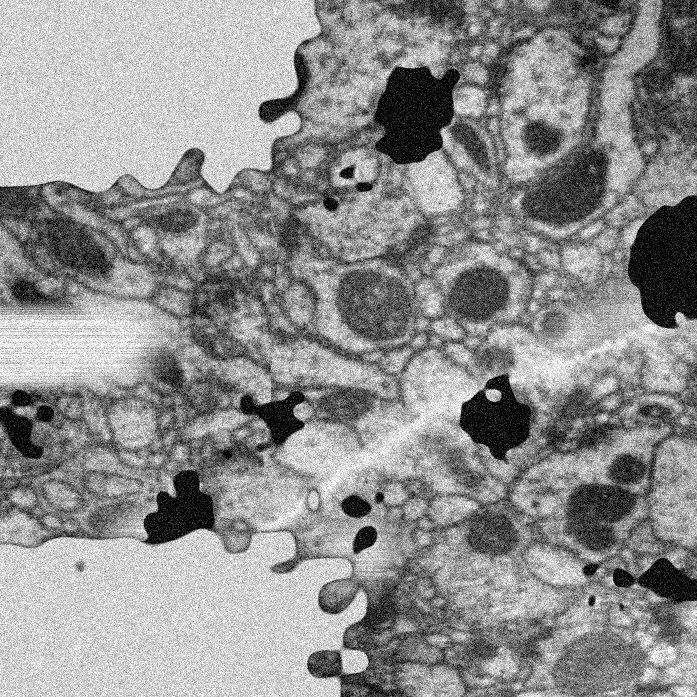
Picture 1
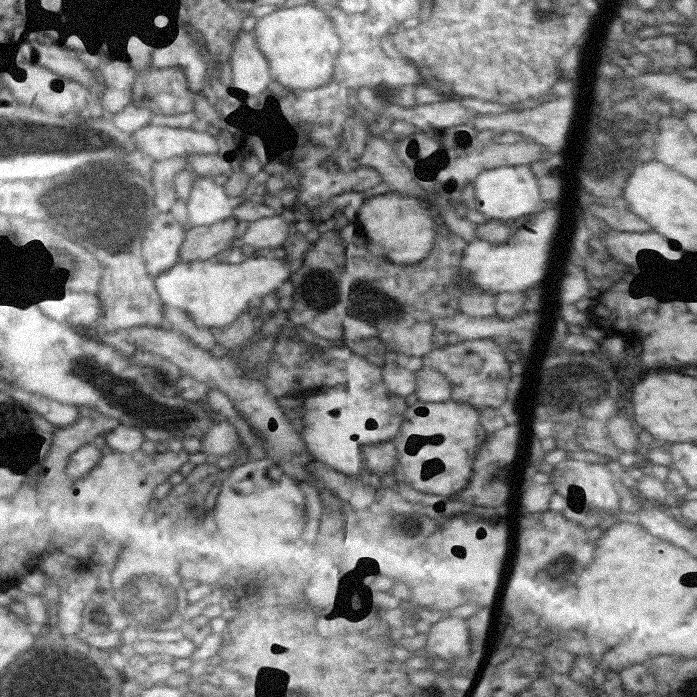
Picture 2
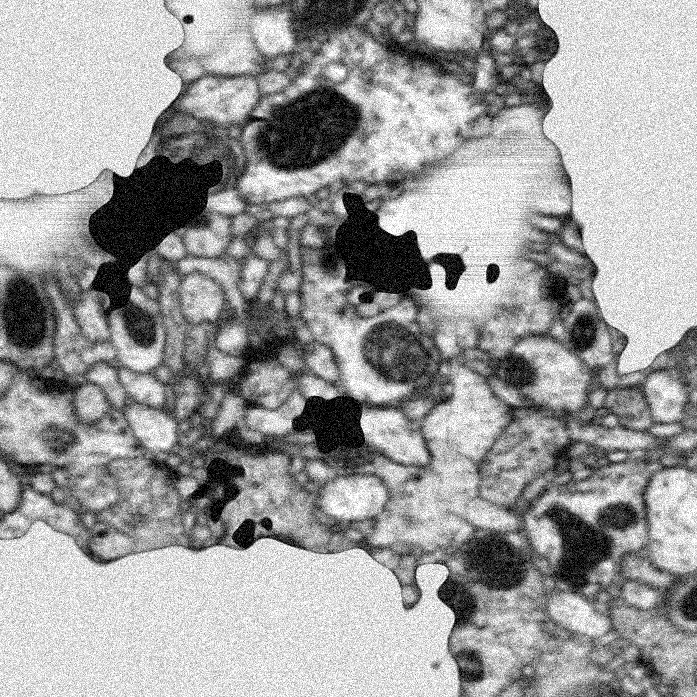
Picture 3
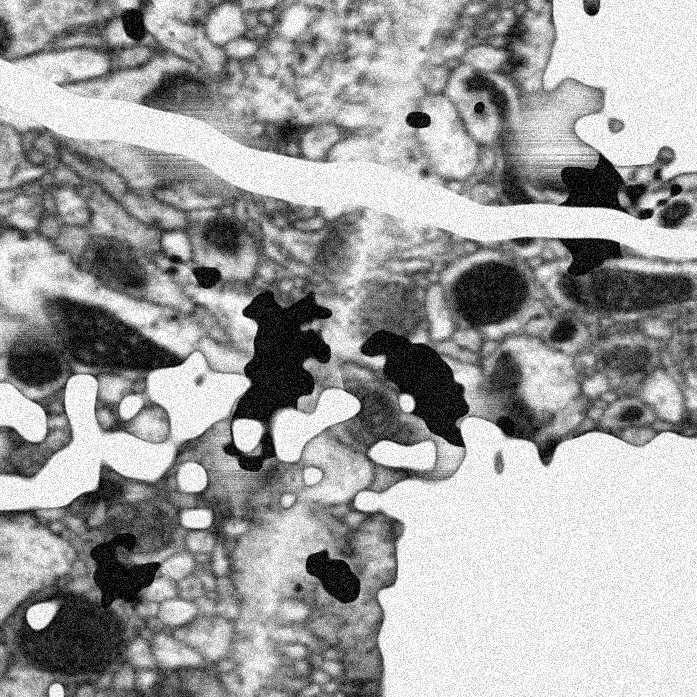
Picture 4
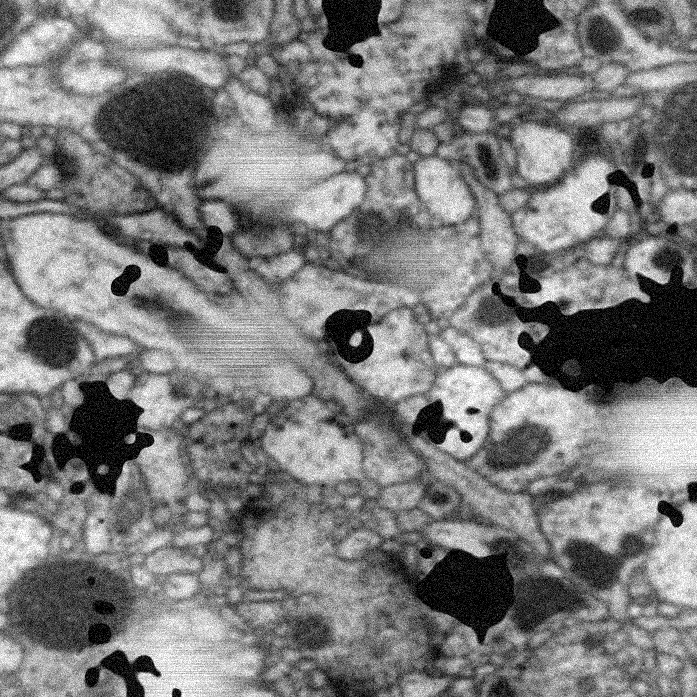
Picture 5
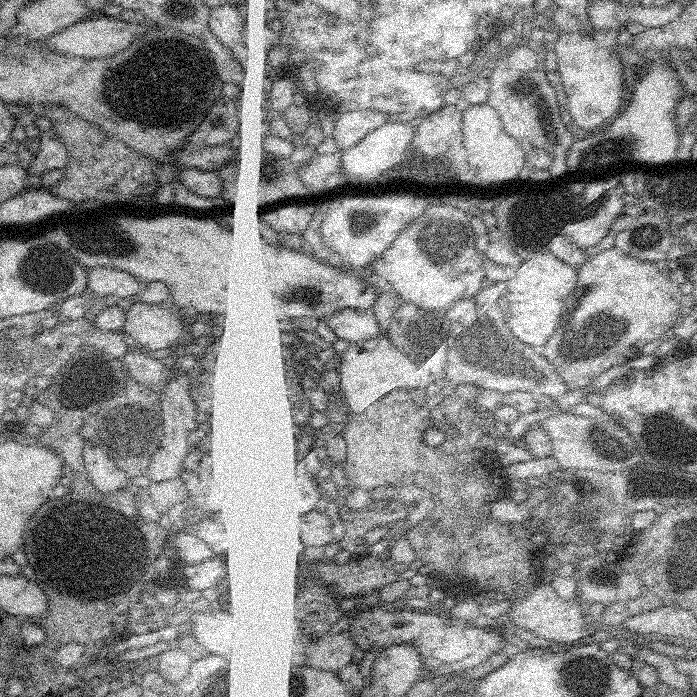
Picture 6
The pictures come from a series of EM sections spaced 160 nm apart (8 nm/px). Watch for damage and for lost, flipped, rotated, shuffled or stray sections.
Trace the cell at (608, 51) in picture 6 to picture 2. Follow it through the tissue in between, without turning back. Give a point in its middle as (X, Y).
(505, 193)

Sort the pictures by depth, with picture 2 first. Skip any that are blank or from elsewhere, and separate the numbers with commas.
2, 5, 6, 4, 1, 3

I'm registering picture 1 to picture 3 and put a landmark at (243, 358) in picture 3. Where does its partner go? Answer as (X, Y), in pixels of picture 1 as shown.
(213, 350)

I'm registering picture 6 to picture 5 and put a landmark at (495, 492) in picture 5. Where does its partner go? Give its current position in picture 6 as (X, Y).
(577, 382)

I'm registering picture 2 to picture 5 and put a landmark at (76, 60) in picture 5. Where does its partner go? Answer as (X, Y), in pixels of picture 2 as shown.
(13, 136)

